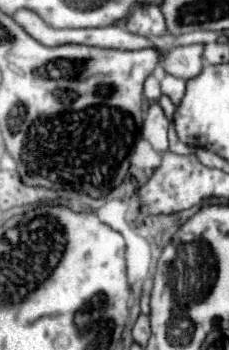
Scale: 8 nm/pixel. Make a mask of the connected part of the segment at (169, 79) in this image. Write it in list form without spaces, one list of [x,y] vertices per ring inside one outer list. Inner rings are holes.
[[[165,75],[165,79],[161,81],[161,91],[177,105],[185,93],[185,81],[173,75]]]

